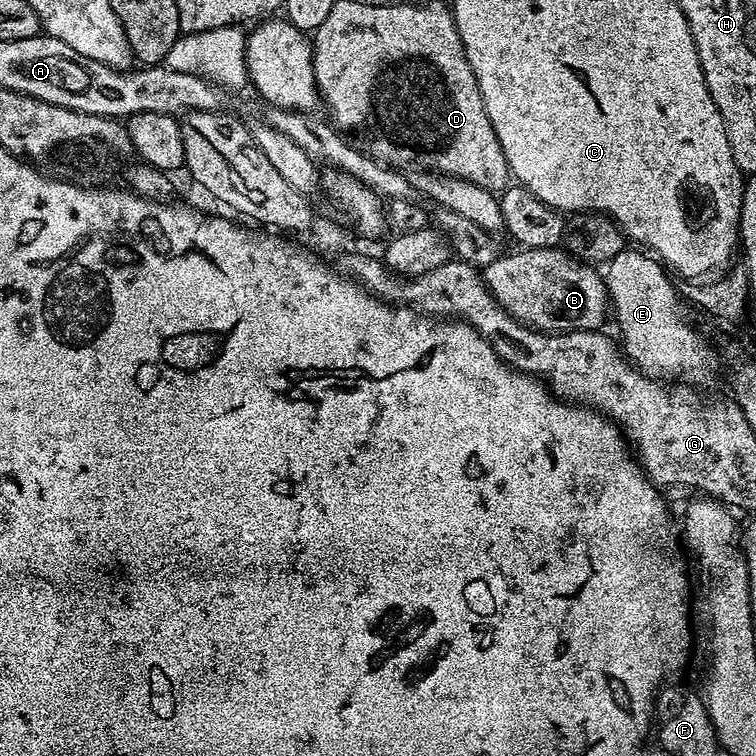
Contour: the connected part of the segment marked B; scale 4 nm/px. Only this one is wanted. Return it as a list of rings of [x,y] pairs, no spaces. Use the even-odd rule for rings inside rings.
[[[563,247],[520,248],[509,254],[502,254],[490,266],[482,270],[484,284],[490,294],[509,312],[519,324],[535,328],[537,332],[595,332],[601,327],[604,316],[609,315],[608,288],[603,275],[593,265],[577,260]]]

